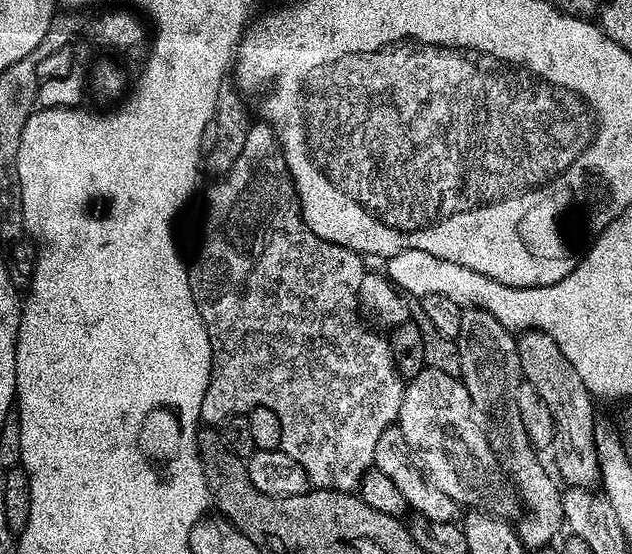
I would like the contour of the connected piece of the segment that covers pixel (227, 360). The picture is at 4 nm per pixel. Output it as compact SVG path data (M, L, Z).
M250 124L247 131L247 143L243 143L243 151L239 151L239 159L235 159L235 163L231 163L229 170L220 174L214 181L217 182L210 187L209 194L205 197L205 218L201 221L201 246L198 247L193 261L191 257L187 265L191 295L207 327L213 356L211 375L201 404L201 421L206 426L217 427L228 422L229 418L248 414L249 410L260 405L271 407L271 411L279 415L281 450L291 455L291 459L295 459L299 467L303 467L310 486L315 489L334 489L340 493L353 493L360 486L361 476L368 469L374 468L373 456L375 443L379 443L379 435L394 428L403 392L403 378L393 363L388 336L376 328L373 330L365 326L366 318L363 316L359 299L359 283L363 283L367 272L367 266L361 262L364 261L362 254L331 243L327 239L319 239L319 235L309 230L301 214L301 204L297 198L295 183L291 179L285 162L285 153L277 142L275 131L267 124Z

